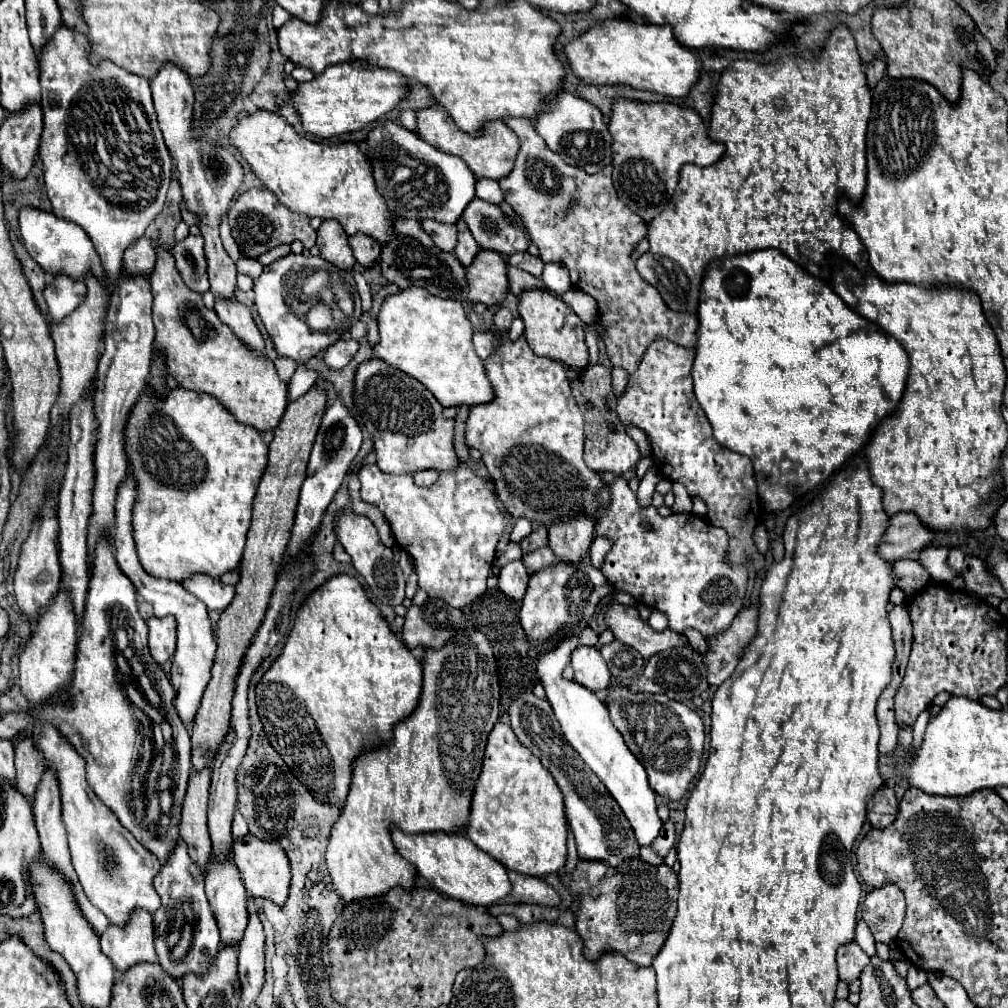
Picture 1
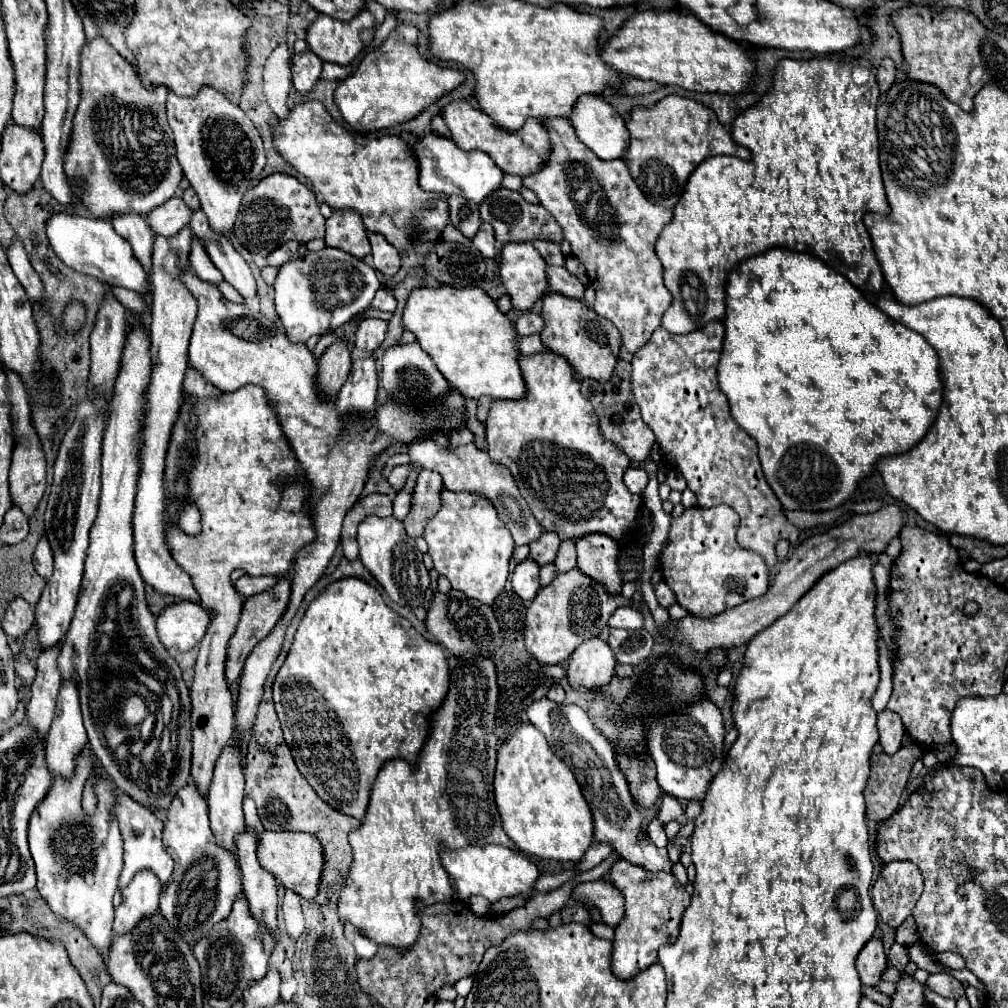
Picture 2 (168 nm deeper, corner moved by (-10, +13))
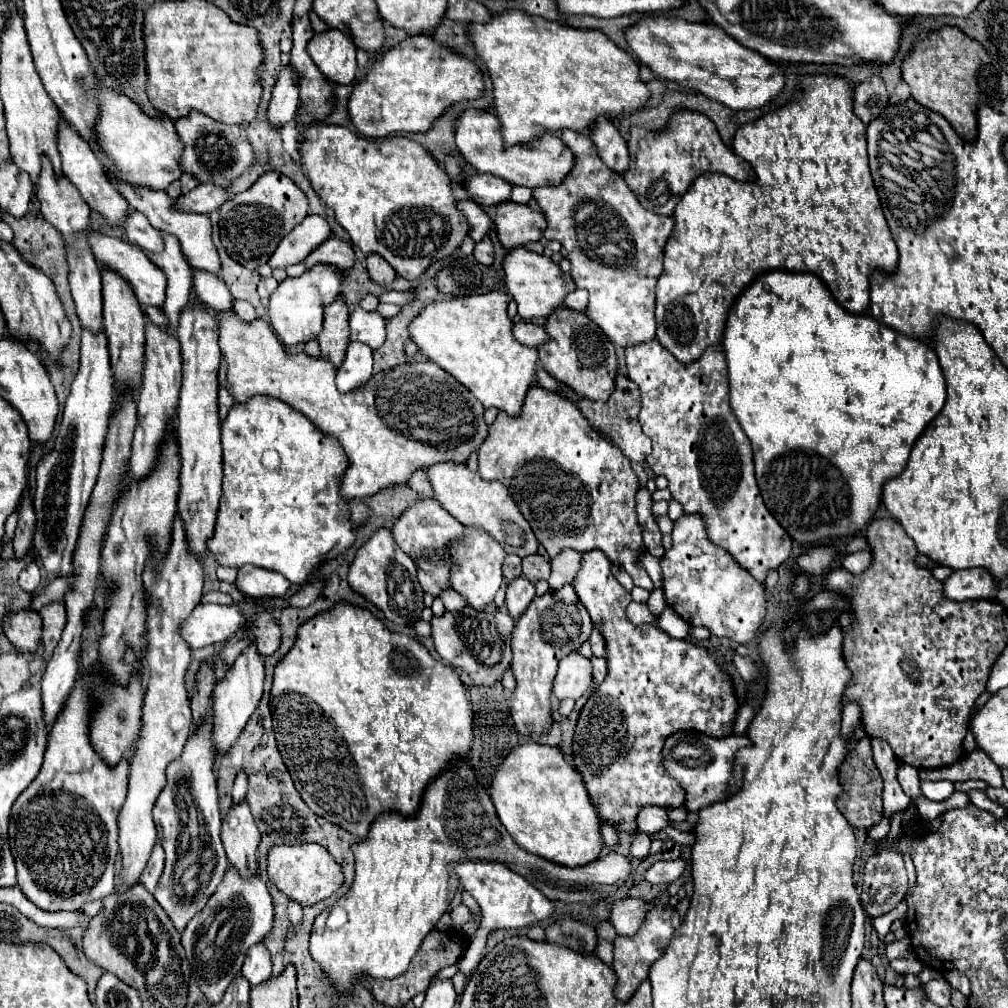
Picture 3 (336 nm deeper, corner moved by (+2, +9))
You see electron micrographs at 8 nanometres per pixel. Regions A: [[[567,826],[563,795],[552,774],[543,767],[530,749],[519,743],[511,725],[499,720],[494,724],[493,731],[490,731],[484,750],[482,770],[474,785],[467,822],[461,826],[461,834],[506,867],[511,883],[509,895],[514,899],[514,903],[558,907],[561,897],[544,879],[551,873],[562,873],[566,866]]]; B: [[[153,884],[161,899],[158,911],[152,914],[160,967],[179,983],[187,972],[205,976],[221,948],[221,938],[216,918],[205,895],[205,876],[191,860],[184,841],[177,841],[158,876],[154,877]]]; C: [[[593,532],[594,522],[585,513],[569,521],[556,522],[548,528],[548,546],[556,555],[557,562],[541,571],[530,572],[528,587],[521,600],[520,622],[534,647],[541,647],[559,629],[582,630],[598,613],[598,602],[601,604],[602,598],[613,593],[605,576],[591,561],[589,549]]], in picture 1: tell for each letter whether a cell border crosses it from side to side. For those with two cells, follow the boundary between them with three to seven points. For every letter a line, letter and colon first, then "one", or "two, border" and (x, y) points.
A: two, border (508, 872), (516, 870), (543, 879)
B: one
C: two, border (588, 554), (584, 555), (576, 563), (557, 560)

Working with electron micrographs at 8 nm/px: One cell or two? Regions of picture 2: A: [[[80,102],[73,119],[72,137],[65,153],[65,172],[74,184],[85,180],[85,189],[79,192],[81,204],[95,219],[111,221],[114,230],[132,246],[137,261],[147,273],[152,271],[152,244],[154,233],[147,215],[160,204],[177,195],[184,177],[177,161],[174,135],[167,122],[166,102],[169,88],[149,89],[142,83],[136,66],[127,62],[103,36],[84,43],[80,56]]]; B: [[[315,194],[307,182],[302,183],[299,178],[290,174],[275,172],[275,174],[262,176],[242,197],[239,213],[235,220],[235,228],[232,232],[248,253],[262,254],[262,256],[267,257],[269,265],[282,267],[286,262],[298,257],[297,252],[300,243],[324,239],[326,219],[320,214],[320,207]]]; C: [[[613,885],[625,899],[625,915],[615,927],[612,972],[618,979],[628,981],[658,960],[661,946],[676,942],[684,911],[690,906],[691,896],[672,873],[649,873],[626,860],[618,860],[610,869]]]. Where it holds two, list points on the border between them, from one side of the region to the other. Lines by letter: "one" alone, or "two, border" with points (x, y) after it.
A: two, border (146, 217), (138, 213), (127, 212), (116, 214), (111, 220)
B: two, border (300, 242), (297, 239), (286, 241), (266, 256)
C: one

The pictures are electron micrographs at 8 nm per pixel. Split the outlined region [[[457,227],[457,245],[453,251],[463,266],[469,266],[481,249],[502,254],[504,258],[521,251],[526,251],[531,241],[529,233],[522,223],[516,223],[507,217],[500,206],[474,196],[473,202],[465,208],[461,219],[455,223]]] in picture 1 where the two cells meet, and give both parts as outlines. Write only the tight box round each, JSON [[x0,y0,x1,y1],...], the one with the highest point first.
[[462,196,531,258],[453,218,480,266]]

